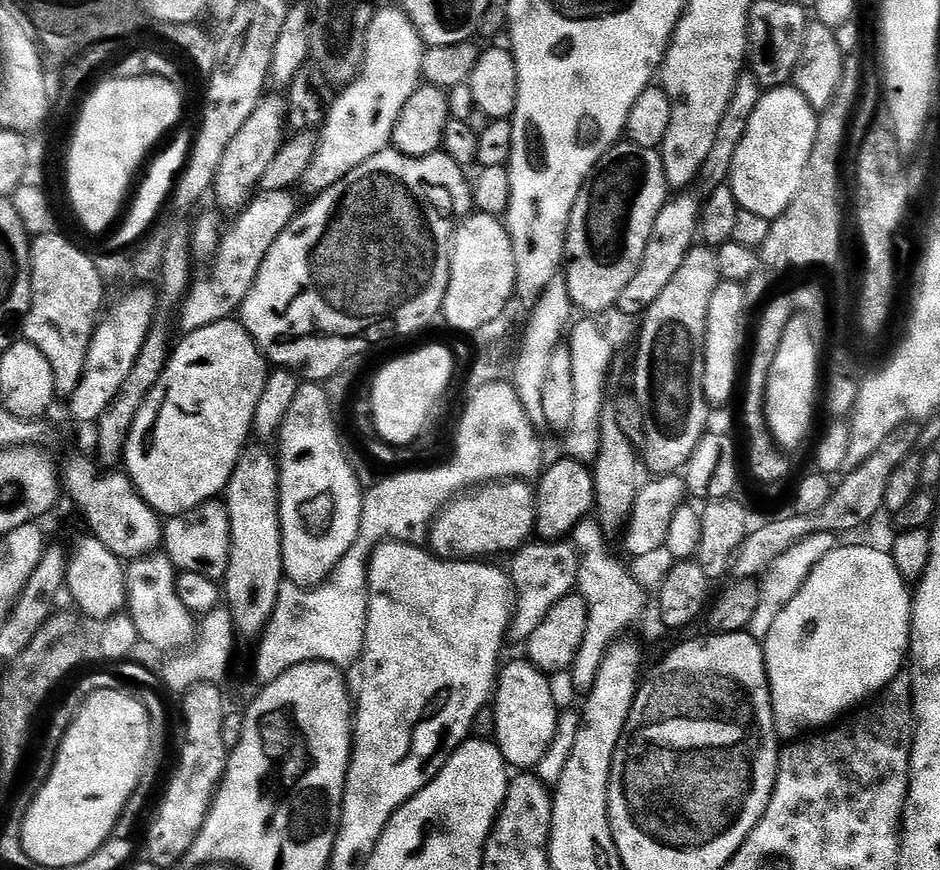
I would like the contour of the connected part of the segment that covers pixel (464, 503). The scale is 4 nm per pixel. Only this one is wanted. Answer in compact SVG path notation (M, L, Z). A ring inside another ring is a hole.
M513 478L477 487L453 499L436 517L430 529L430 544L432 540L431 547L437 553L442 552L440 554L448 554L446 552L451 548L457 548L464 558L496 558L492 556L499 552L512 554L523 548L535 531L536 494L533 485Z

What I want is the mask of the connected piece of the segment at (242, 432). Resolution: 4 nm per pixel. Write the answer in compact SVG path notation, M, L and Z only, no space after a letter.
M239 319L219 320L210 326L187 333L180 345L171 349L168 365L160 381L152 388L152 395L134 418L134 426L124 447L123 471L136 492L161 517L171 518L194 510L194 506L215 500L227 489L230 478L240 461L240 455L249 447L248 435L253 435L254 410L258 398L266 390L270 371L252 336Z

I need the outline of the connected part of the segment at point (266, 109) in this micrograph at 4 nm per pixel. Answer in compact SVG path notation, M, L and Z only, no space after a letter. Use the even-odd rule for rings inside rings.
M261 103L259 108L250 114L246 126L238 130L238 138L227 147L226 154L222 158L222 166L218 168L216 182L214 185L214 197L221 209L236 208L240 210L247 205L250 196L248 191L255 189L259 185L262 174L266 171L266 166L274 161L274 156L278 154L281 147L286 143L286 116L276 104Z

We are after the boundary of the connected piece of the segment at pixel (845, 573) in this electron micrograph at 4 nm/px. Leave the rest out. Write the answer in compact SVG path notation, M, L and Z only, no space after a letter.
M852 544L849 548L836 546L833 547L830 554L826 554L826 558L822 558L822 562L818 562L818 566L814 566L814 570L810 574L810 578L806 578L802 590L798 590L798 594L794 594L794 598L784 607L782 614L778 614L778 619L774 621L774 626L770 626L770 634L762 642L764 661L768 671L768 685L772 691L772 709L776 719L777 737L785 738L784 736L792 736L788 738L796 738L801 734L808 734L813 730L823 729L825 726L836 722L831 722L831 720L838 719L843 712L850 711L849 713L851 713L853 709L863 705L869 698L883 692L895 676L901 675L903 668L900 667L903 664L905 667L906 661L910 656L913 599L914 596L910 591L909 581L904 579L904 576L898 570L898 566L892 561L891 555L885 549L883 552L880 548L867 548L864 544Z

